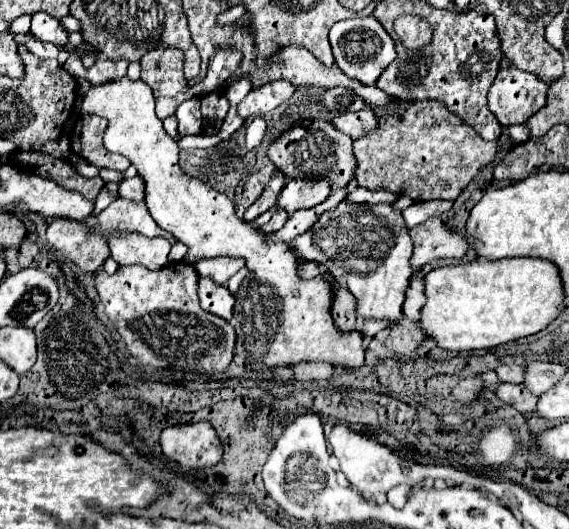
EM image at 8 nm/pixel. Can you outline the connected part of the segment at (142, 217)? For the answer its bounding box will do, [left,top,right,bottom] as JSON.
[95,197,173,241]

